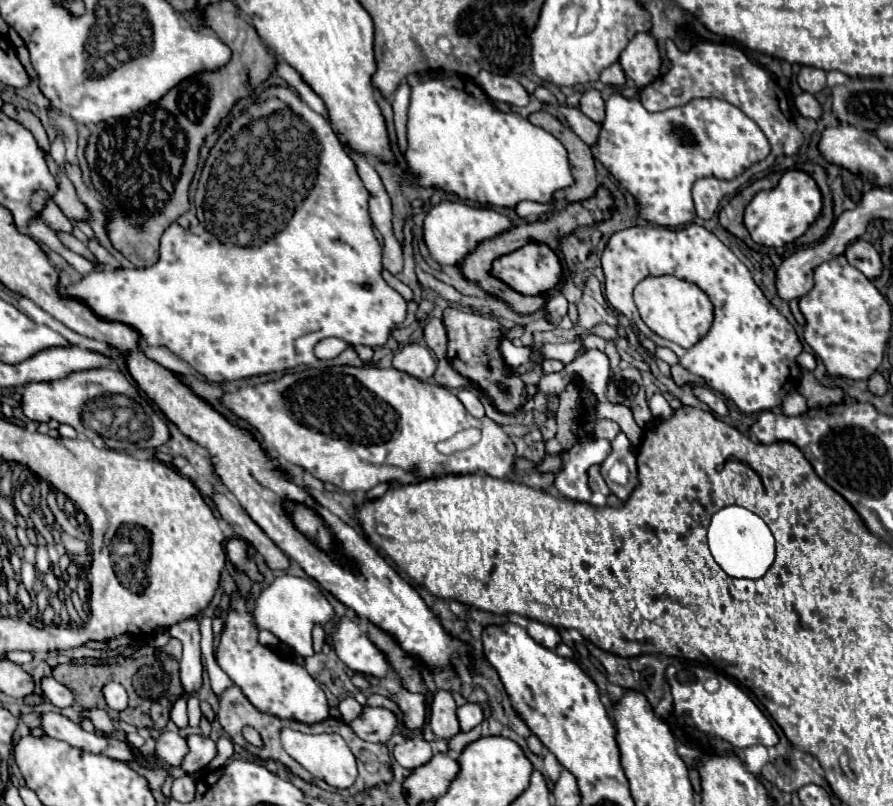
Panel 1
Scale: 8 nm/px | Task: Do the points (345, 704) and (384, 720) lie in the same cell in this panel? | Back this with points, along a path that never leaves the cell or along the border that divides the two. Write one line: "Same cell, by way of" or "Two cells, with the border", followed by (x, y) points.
Two cells, with the border (347, 722), (356, 719), (356, 717), (358, 717), (358, 715), (360, 715), (360, 713), (362, 712), (363, 706)

